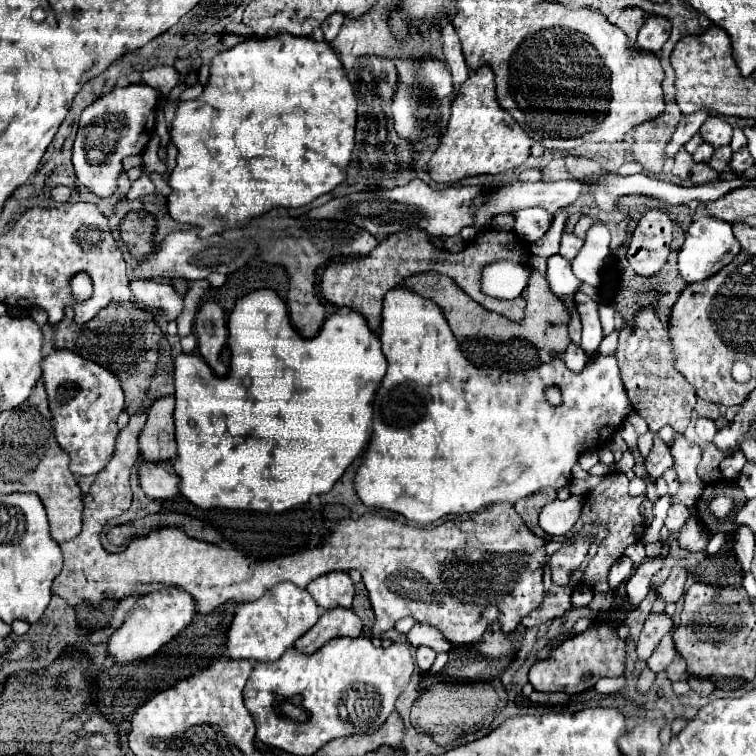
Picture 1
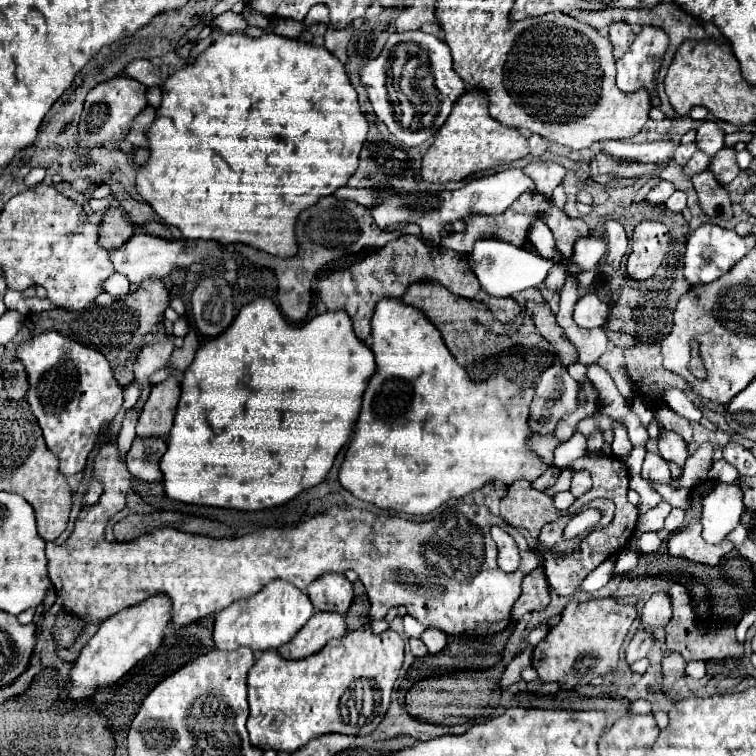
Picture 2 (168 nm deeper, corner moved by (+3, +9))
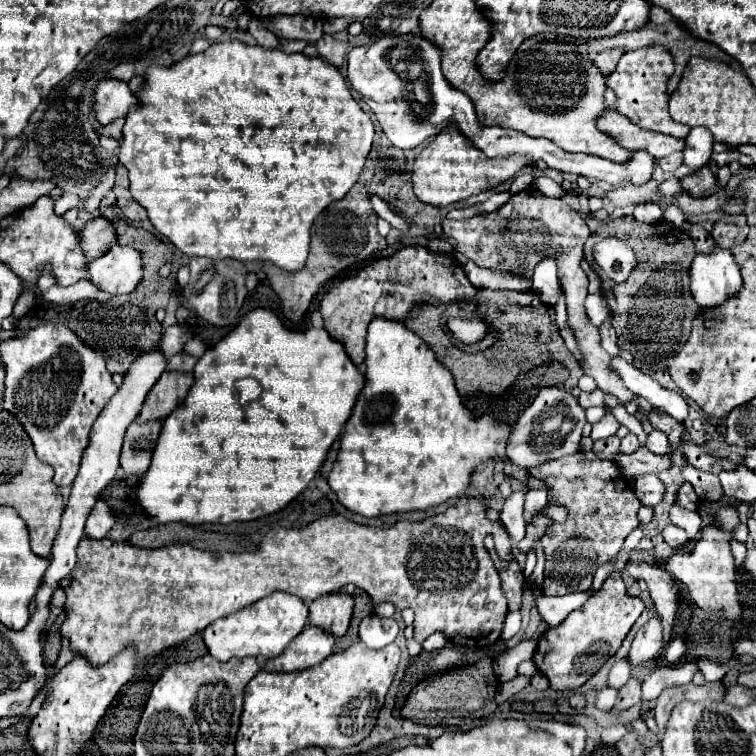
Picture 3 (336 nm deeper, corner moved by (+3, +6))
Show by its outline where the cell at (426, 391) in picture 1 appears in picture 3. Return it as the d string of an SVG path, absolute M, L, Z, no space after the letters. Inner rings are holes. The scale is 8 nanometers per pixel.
M377 317L369 323L365 353L365 387L347 421L339 457L329 473L329 485L347 509L365 517L379 517L387 513L425 511L437 507L447 499L463 495L471 483L475 467L489 461L503 461L511 477L527 485L531 477L529 471L515 467L515 463L509 463L509 457L505 455L511 425L493 417L491 411L481 417L473 417L455 387L451 371L439 363L431 347L425 345L417 333L409 331L401 321Z

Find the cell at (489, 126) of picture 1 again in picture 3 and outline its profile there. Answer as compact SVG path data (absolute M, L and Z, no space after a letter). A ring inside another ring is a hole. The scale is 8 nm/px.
M453 125L445 127L445 131L441 131L431 141L431 145L421 149L415 161L417 163L413 169L413 191L421 201L437 207L445 207L455 201L465 201L475 193L481 193L515 177L521 169L531 169L531 163L529 159L525 159L525 155L509 155L505 159L485 159L485 155L477 151L471 145L471 141Z

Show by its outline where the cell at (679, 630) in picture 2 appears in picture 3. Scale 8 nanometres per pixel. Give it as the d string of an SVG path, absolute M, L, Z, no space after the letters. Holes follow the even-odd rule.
M627 563L627 573L635 579L645 579L651 599L655 603L655 611L663 621L663 639L665 643L673 637L673 625L677 617L677 603L675 603L675 581L673 577L659 565L651 563Z

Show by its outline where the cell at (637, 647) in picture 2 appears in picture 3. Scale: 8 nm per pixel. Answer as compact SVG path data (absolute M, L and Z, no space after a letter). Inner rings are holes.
M623 657L609 671L607 683L609 683L609 687L619 689L619 687L623 687L629 681L629 677L631 677L631 663L629 663L629 657Z

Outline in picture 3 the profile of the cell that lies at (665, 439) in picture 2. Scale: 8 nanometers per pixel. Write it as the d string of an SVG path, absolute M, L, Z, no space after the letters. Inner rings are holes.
M653 431L647 437L647 449L651 453L667 453L669 451L669 439L663 431Z

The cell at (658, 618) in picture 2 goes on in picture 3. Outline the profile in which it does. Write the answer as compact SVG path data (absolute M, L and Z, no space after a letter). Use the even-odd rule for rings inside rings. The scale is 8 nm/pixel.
M653 615L637 631L637 635L633 639L633 645L631 645L631 651L629 651L631 665L639 665L647 659L653 659L653 657L661 655L661 649L663 649L661 635L663 635L663 623L661 623L661 619L657 619L657 615Z

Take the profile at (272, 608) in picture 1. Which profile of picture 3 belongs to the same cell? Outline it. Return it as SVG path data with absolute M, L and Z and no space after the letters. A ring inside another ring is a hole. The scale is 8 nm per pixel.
M275 591L261 601L235 611L227 617L213 621L203 631L203 641L209 653L219 661L229 661L231 657L263 657L273 659L285 651L285 647L305 629L307 625L307 605L297 599L297 595L289 595L287 591Z

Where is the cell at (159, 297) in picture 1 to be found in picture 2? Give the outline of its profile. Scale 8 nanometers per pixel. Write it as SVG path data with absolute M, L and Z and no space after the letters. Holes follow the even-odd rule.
M111 274L105 282L103 282L103 292L111 294L111 296L117 296L117 298L123 298L129 294L129 280L123 276L123 274Z

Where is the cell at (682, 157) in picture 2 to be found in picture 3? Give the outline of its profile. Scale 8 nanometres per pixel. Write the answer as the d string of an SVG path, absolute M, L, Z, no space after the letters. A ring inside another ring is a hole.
M671 153L671 155L667 155L667 157L663 157L663 159L659 161L659 165L661 165L663 171L675 171L681 163L683 163L681 153Z

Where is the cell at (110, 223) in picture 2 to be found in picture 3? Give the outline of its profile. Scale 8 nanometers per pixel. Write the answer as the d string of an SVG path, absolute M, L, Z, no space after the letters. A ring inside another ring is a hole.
M97 217L91 219L85 229L81 231L81 247L85 251L85 257L89 261L105 255L109 251L109 247L117 241L115 235L115 227L109 219L105 217Z

